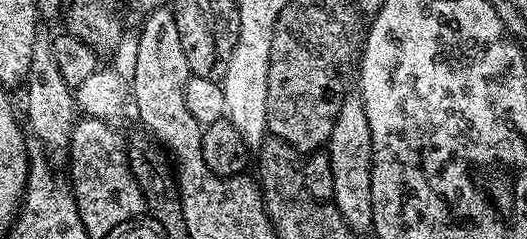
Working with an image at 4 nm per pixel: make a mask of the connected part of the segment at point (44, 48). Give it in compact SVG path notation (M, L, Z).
M40 38L32 46L32 66L26 75L24 85L26 91L26 118L30 128L38 135L38 140L47 148L47 153L65 157L70 150L70 139L76 123L74 92L64 76L60 74L60 66L56 62L54 45L49 39Z

